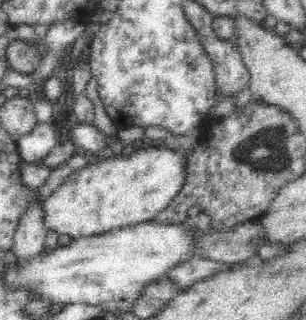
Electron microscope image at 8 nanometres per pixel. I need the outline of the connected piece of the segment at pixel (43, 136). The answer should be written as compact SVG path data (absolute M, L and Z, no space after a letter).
M42 122L17 139L16 143L22 160L42 165L57 144L56 133L51 122Z

